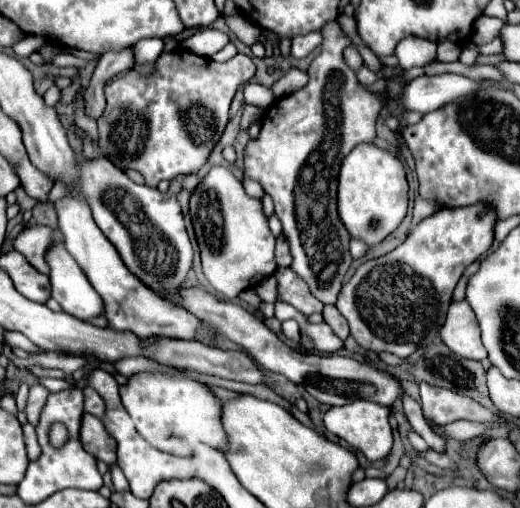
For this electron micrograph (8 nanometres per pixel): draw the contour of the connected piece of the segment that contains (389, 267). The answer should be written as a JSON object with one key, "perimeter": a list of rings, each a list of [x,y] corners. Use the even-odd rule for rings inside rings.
{"perimeter":[[[478,202],[464,208],[440,208],[432,216],[424,218],[398,248],[394,248],[386,256],[364,262],[350,278],[350,282],[342,286],[336,302],[340,314],[348,320],[354,340],[372,352],[388,352],[398,358],[408,358],[410,354],[414,354],[424,344],[428,334],[432,340],[446,320],[452,290],[458,284],[464,268],[486,254],[486,250],[492,246],[494,226],[496,212],[492,204]]]}

